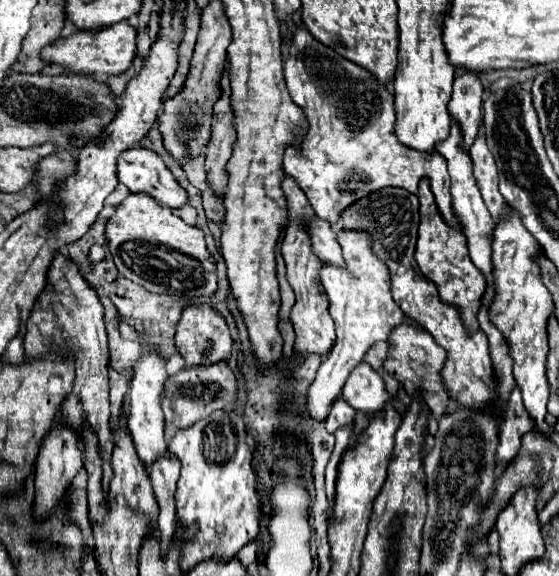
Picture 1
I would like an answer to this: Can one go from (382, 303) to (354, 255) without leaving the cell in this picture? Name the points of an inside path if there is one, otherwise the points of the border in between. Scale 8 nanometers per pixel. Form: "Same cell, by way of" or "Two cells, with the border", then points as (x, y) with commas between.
Same cell, by way of (364, 260)

